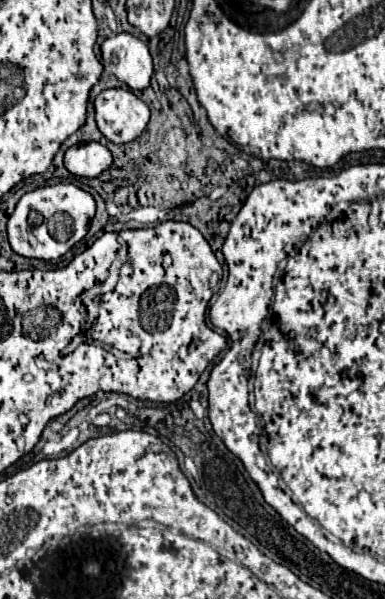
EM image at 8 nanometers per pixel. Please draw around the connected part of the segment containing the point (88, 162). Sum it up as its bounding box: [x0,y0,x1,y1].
[64,142,112,178]

